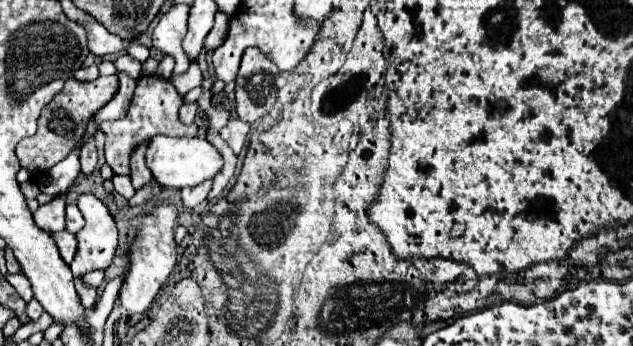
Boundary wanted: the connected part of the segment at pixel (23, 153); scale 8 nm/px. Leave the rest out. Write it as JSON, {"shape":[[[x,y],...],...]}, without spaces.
{"shape":[[[117,75],[97,77],[95,81],[89,81],[89,83],[79,83],[75,79],[67,79],[63,89],[53,97],[51,103],[47,103],[47,109],[43,109],[43,113],[39,117],[37,133],[33,137],[27,137],[17,143],[17,157],[19,157],[21,165],[27,167],[33,177],[37,177],[37,175],[43,175],[45,171],[49,171],[55,163],[63,161],[81,141],[91,117],[103,105],[107,105],[107,101],[111,101],[111,97],[117,93],[117,87],[119,87]]]}

